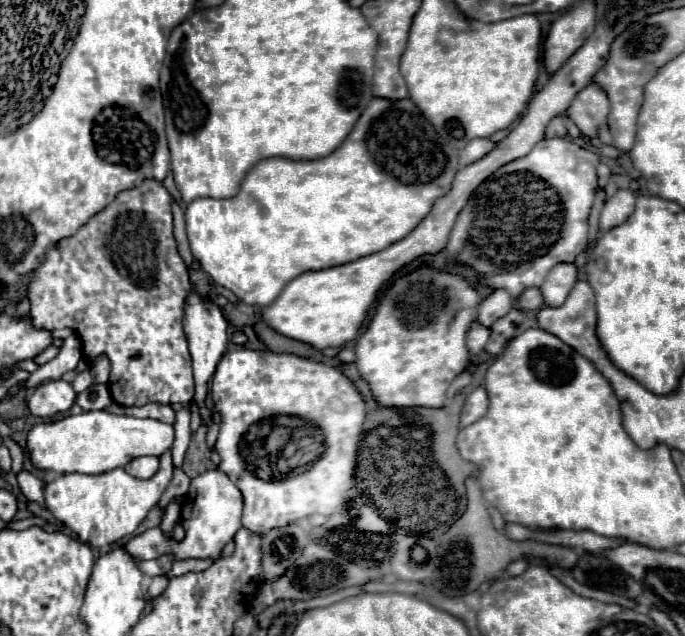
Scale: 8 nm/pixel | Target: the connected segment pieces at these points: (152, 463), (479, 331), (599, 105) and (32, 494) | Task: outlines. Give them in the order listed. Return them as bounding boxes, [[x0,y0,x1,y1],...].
[[125,456,159,478],[467,322,491,356],[567,82,609,136],[17,470,43,506]]

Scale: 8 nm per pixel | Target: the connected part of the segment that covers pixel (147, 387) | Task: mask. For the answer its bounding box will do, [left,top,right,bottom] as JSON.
[27,180,193,406]

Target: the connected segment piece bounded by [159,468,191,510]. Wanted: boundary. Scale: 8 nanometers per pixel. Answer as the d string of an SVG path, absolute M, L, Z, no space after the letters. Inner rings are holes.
M175 468L175 472L173 472L173 480L171 480L169 488L165 490L165 494L161 496L159 506L165 510L167 504L169 504L173 498L177 498L177 496L185 496L187 490L189 490L189 484L191 484L191 478L189 478L181 468Z

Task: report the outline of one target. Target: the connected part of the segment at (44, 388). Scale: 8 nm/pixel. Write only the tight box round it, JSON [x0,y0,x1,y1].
[29,380,77,418]

